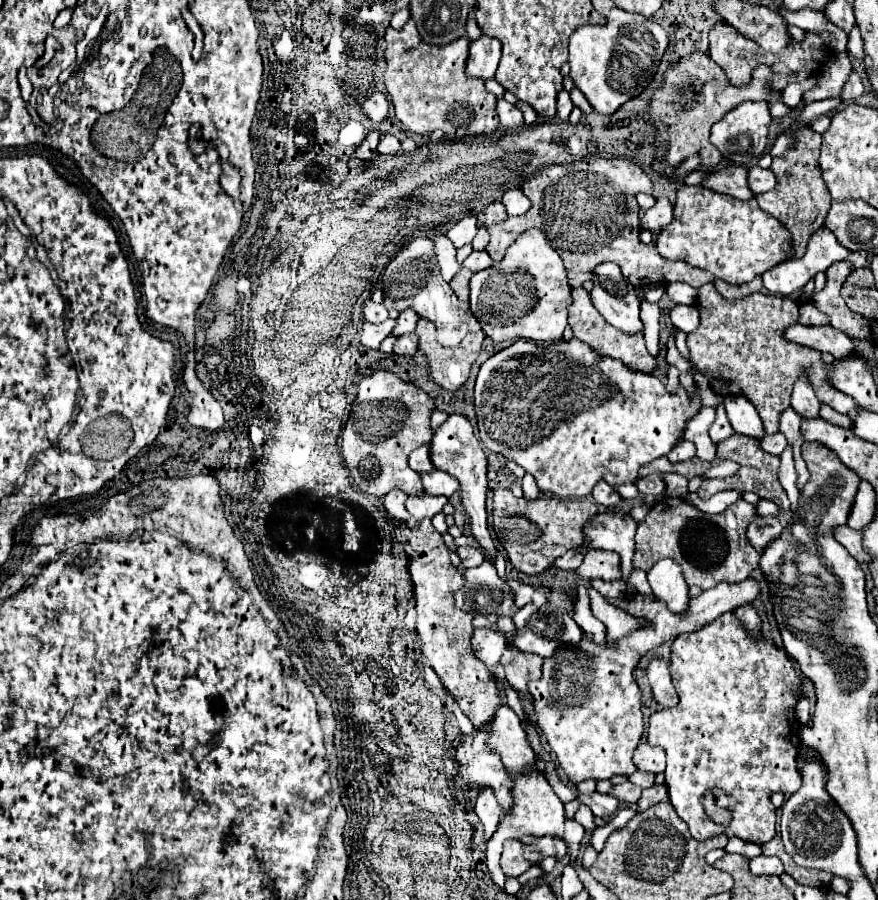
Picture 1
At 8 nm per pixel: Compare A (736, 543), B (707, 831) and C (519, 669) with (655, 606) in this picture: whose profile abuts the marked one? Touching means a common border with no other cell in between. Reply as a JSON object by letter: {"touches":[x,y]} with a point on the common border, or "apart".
{"A":{"touches":[726,582]},"B":{"touches":[703,626]},"C":{"touches":[535,679]}}

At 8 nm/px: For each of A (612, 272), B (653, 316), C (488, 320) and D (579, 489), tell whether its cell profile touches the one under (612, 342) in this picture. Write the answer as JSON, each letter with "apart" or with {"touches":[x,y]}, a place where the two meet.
{"A":{"touches":[606,320]},"B":{"touches":[646,348]},"C":{"touches":[568,305]},"D":{"touches":[609,356]}}

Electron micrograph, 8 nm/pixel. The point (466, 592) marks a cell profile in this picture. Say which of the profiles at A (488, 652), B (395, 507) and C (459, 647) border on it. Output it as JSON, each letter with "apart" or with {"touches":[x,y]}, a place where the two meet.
{"A":{"touches":[482,627]},"B":"apart","C":{"touches":[458,607]}}

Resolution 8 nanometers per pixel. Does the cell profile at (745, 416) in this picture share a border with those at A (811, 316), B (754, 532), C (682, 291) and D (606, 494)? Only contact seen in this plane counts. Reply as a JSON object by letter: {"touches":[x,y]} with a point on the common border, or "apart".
{"A":"apart","B":"apart","C":"apart","D":"apart"}

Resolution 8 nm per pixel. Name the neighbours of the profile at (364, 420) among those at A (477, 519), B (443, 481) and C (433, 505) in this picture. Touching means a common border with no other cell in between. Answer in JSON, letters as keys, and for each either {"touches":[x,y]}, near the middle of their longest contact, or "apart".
{"A":{"touches":[431,437]},"B":{"touches":[421,483]},"C":{"touches":[416,494]}}

